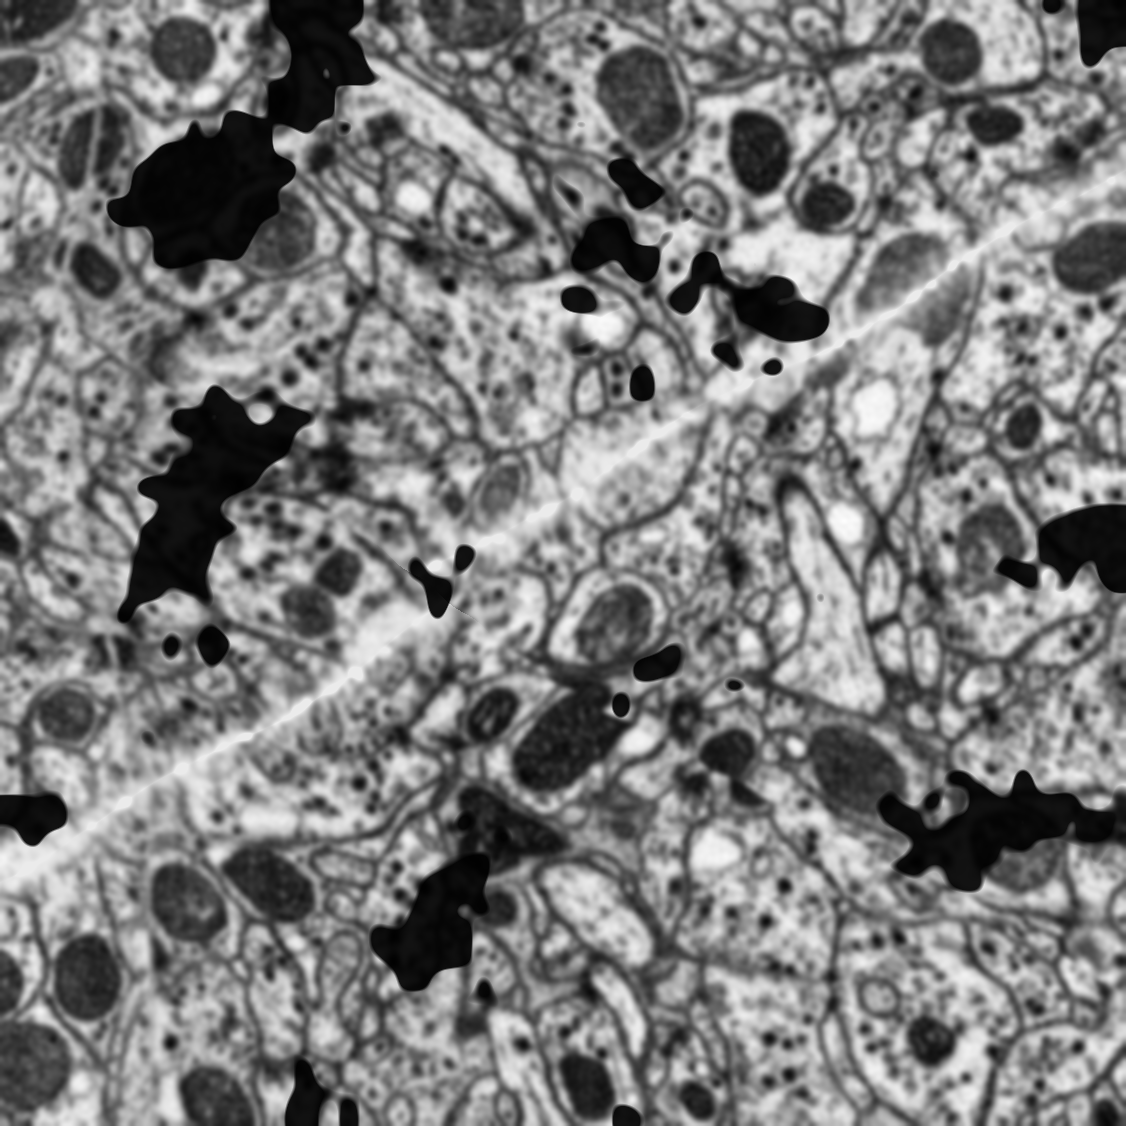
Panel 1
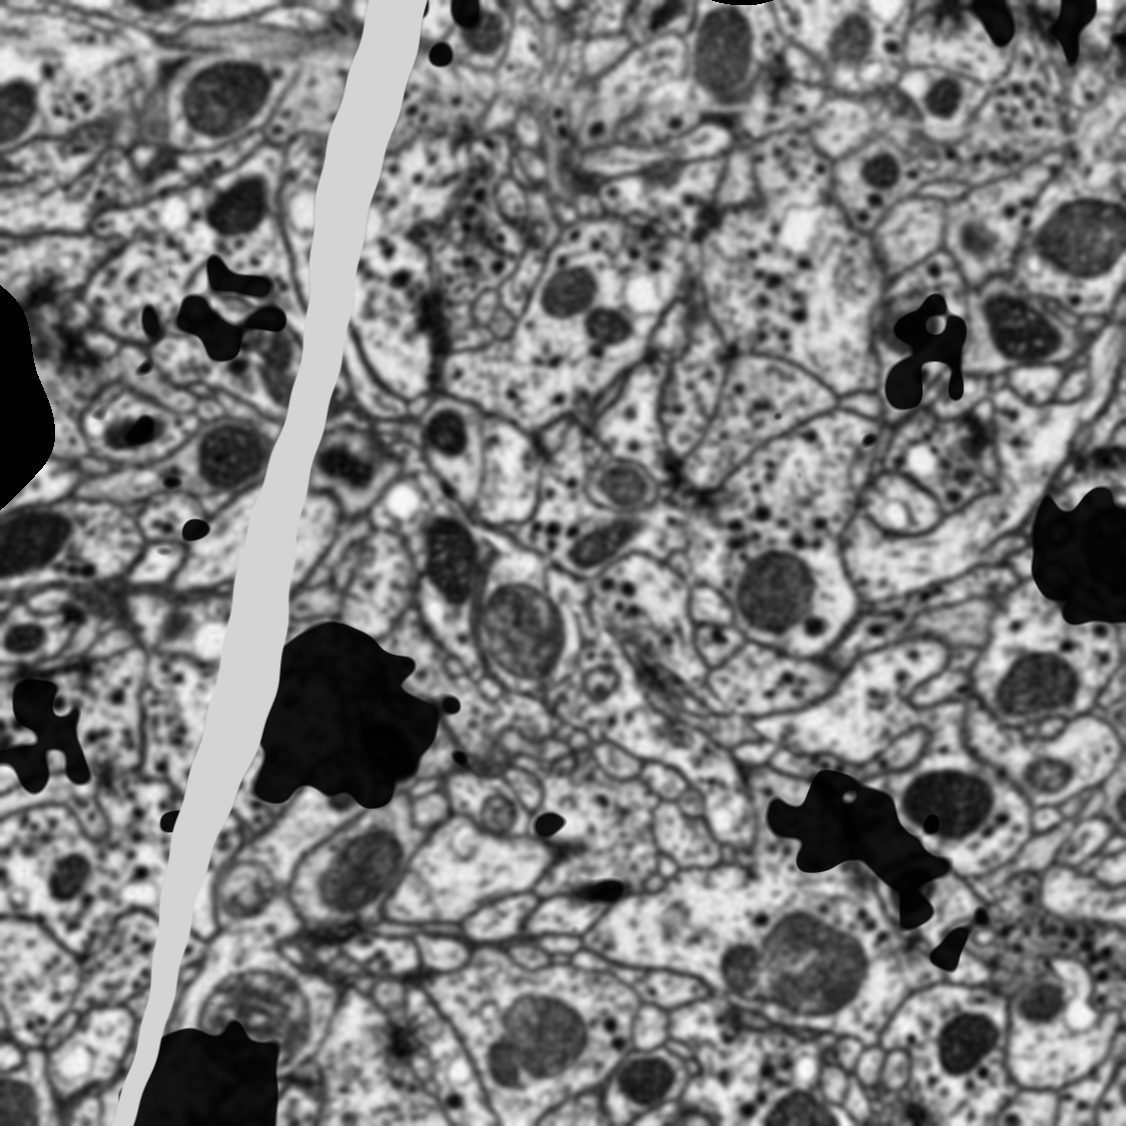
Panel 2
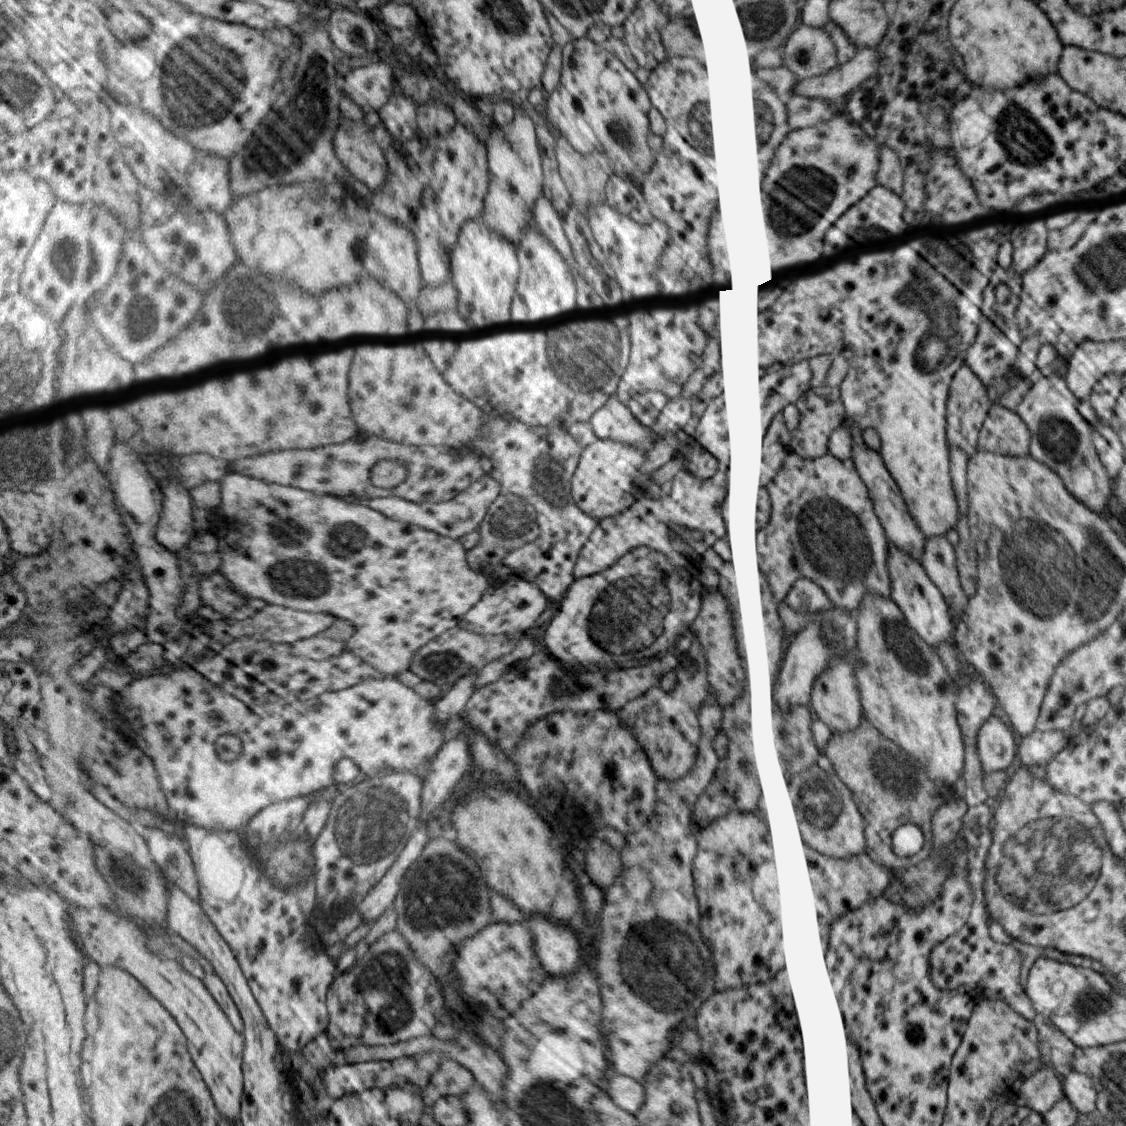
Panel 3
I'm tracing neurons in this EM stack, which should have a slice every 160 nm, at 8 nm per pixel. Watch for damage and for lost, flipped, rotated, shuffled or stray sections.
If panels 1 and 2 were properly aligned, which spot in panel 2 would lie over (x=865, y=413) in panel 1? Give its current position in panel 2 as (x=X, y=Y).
(x=688, y=905)

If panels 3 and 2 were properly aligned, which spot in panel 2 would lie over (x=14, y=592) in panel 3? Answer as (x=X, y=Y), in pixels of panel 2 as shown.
(x=579, y=53)

